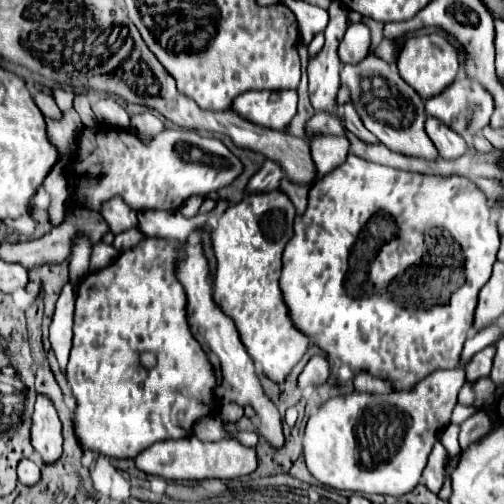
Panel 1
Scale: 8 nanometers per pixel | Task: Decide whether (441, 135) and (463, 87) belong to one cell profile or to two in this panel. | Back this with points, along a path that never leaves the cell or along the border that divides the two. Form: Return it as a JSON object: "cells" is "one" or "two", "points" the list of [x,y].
{"cells":"two","points":[[427,117],[437,118],[437,121],[443,122],[446,126],[449,126],[452,130],[455,130],[458,134],[469,140]]}

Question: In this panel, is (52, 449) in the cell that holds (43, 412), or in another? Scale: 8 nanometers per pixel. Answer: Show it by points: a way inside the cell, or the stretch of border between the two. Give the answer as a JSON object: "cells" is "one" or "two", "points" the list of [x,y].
{"cells":"one","points":[[47,431]]}

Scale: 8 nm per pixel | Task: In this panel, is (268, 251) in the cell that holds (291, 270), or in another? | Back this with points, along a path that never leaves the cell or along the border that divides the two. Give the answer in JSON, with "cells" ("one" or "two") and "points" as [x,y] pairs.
{"cells":"two","points":[[295,215],[293,236],[288,240],[283,255],[281,255],[282,269],[279,285],[284,304],[294,328],[310,340]]}

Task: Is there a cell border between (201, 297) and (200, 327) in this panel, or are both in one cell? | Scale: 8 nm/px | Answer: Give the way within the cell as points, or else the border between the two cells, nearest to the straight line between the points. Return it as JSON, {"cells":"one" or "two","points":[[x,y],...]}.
{"cells":"one","points":[[201,312]]}

